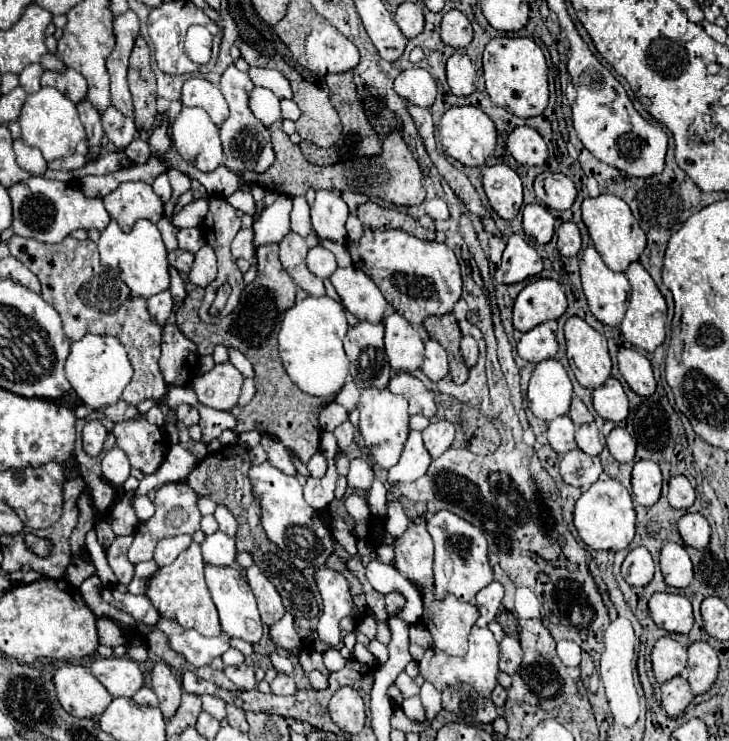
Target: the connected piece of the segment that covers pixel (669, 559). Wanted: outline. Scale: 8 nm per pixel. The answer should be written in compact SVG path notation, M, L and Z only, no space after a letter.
M668 542L660 552L660 568L664 582L672 588L686 588L692 582L692 562L684 546Z

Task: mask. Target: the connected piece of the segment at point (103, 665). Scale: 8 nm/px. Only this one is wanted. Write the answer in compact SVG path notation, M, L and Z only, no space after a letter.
M98 658L92 664L92 674L104 684L110 696L132 698L144 686L144 674L130 658Z

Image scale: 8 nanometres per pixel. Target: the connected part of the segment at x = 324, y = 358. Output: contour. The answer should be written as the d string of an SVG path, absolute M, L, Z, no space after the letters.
M308 296L296 302L282 320L278 334L280 360L290 380L306 394L326 398L338 394L348 376L348 358L342 348L342 338L348 330L344 306L328 296Z

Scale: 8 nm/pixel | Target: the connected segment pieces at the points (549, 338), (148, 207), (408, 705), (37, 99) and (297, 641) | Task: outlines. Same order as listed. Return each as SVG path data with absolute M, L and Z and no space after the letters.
M544 322L544 324L524 332L518 342L520 358L534 362L534 364L554 358L558 352L558 342L556 342L554 330L556 330L556 322Z
M124 182L114 192L110 192L108 196L104 196L102 200L104 200L106 212L110 214L112 220L118 222L118 226L122 228L122 232L130 232L132 226L136 224L136 220L146 218L150 222L158 222L164 216L164 204L162 204L162 200L154 194L152 186L146 184L146 182Z
M418 696L406 698L406 700L400 704L400 708L402 708L402 712L404 712L410 720L414 720L414 722L424 722L424 720L426 720L426 712L424 712L424 706L422 706L422 702L420 702Z
M44 86L38 92L30 94L22 106L22 114L18 118L22 128L22 140L28 146L34 146L42 152L42 156L50 162L56 158L64 158L70 154L86 154L88 142L84 126L78 118L76 106L72 100L68 100L60 90Z
M286 612L282 616L282 620L278 620L274 626L270 626L270 636L272 642L284 650L294 650L302 646L302 638L298 636L298 632L294 630L294 618L290 612Z

